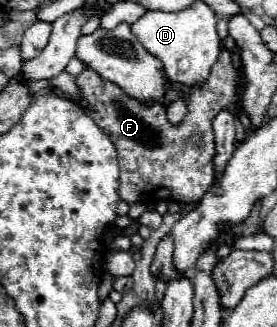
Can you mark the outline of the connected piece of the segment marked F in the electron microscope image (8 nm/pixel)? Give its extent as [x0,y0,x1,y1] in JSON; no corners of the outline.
[76,50,252,206]

